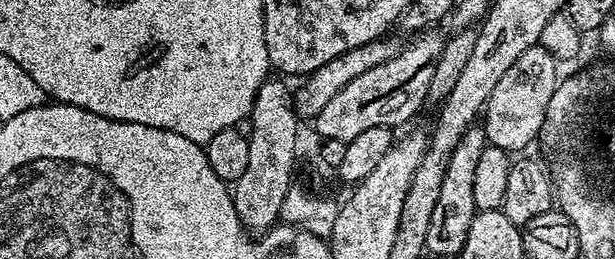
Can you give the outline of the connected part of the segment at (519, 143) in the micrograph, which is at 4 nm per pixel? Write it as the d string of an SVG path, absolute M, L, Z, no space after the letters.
M537 45L526 49L526 53L506 69L498 85L494 85L494 93L490 93L482 112L484 134L491 146L515 153L537 142L546 117L546 105L550 105L550 97L554 97L558 82L556 67L557 59L546 48Z

